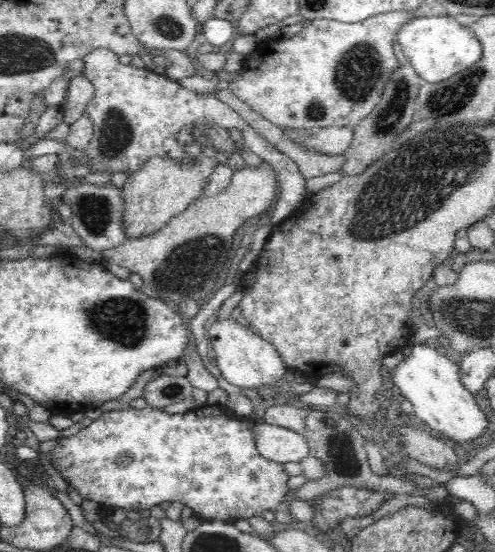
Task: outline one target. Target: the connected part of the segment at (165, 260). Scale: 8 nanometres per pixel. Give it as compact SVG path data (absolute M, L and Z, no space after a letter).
M263 162L256 168L245 166L233 173L221 193L211 197L202 195L191 201L185 211L169 219L167 225L153 235L127 238L121 246L101 252L102 264L111 262L139 273L144 281L143 291L167 303L173 311L177 311L187 297L200 305L207 303L216 292L215 281L227 261L235 231L247 218L270 211L277 186L278 179L268 163Z

